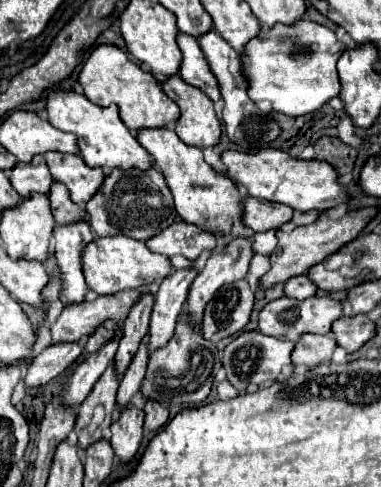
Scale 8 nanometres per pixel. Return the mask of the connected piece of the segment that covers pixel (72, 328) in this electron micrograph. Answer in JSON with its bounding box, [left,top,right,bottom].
[50,291,142,343]

